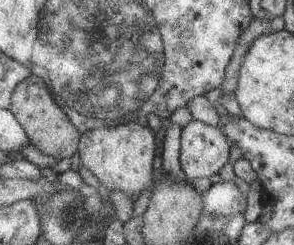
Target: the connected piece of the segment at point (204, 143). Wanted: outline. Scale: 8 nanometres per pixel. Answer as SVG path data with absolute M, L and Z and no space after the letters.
M192 119L181 128L179 165L188 180L216 174L229 160L231 142L221 126L208 126Z

